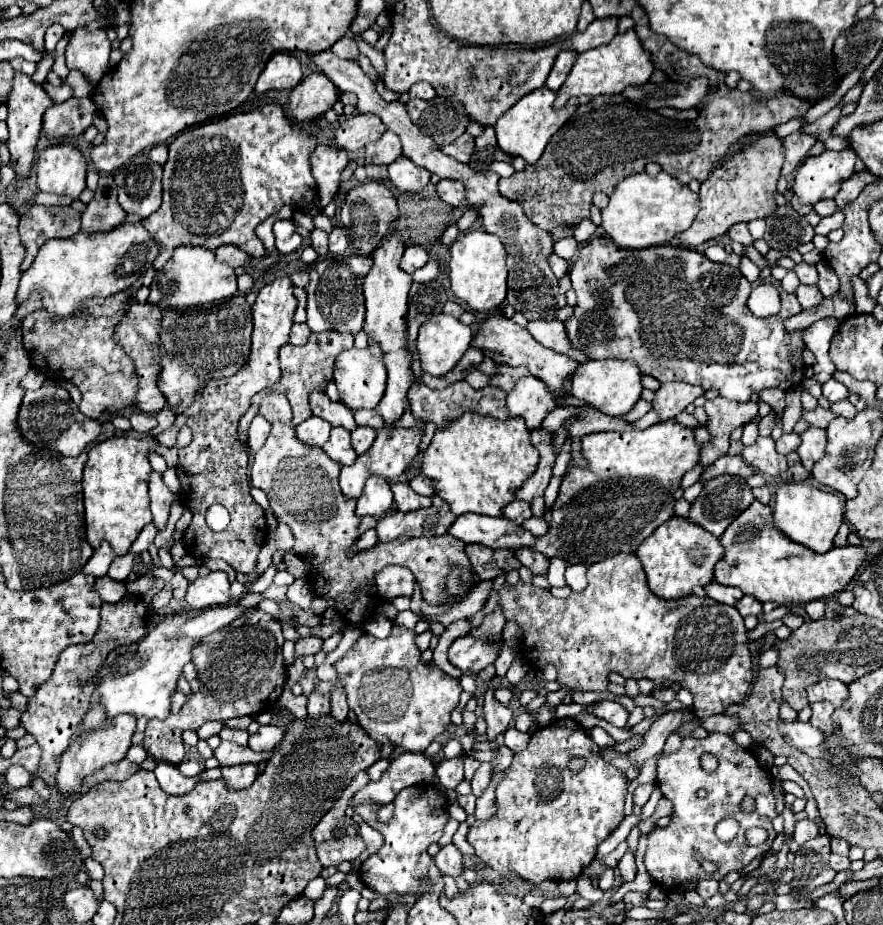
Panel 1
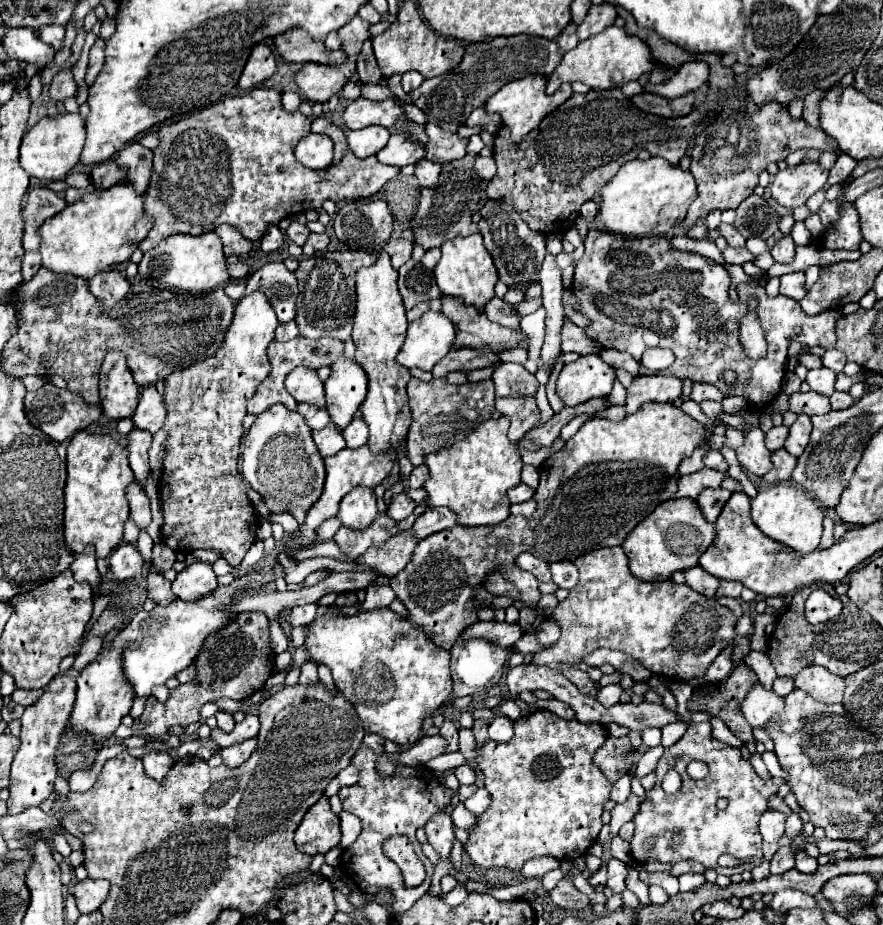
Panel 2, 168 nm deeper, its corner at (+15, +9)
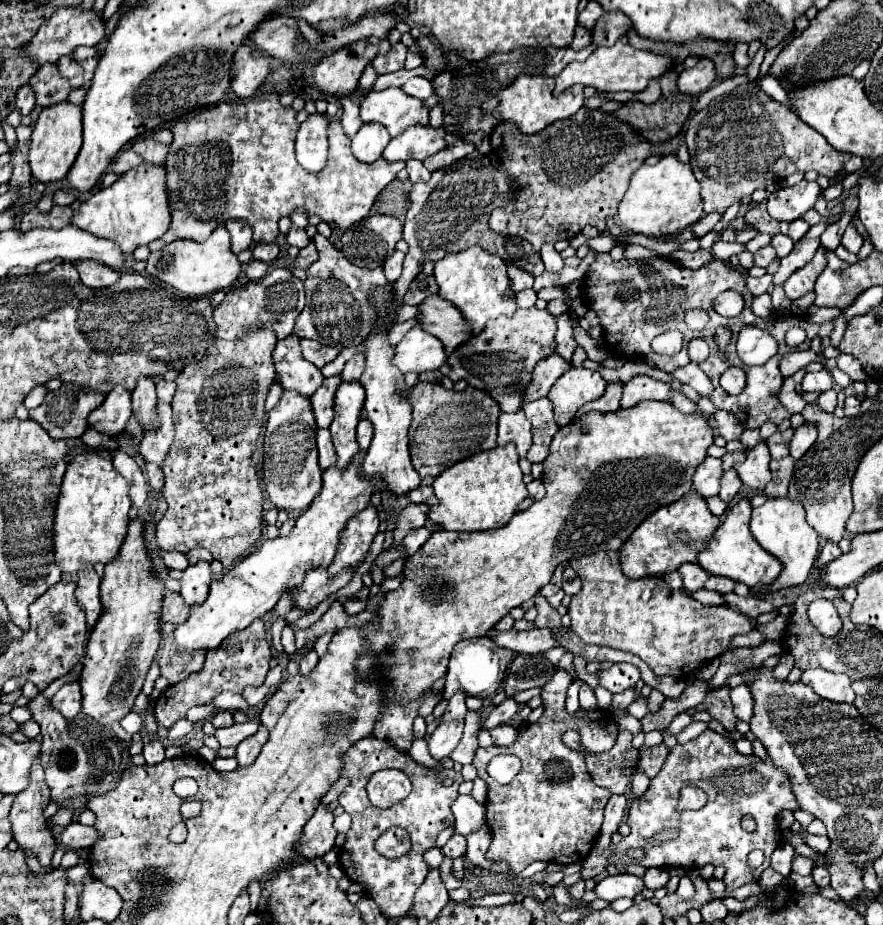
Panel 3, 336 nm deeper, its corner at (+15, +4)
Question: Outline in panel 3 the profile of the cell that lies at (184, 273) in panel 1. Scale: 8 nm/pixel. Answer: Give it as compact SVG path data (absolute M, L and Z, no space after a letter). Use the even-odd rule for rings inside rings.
M224 227L216 229L204 243L180 239L166 247L162 247L156 253L150 253L146 261L146 273L154 279L160 279L178 291L190 295L190 297L202 297L202 295L214 295L216 291L222 291L224 287L230 287L236 277L240 275L240 263L236 255L230 251L230 235Z

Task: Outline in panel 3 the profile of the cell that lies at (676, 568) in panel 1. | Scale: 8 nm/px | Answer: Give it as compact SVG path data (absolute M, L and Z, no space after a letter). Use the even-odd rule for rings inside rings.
M696 491L686 493L680 501L660 507L622 545L620 565L622 565L624 575L628 575L630 579L664 577L676 571L680 565L696 561L698 553L704 551L708 541L714 537L718 525L720 525L720 519L710 513L704 497L700 497Z

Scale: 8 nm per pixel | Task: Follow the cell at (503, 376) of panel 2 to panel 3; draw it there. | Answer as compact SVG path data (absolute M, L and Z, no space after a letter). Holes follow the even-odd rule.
M552 353L550 357L542 359L536 367L534 367L534 373L532 373L532 381L528 383L524 395L522 395L522 403L530 403L538 397L544 397L550 387L556 383L556 379L566 373L570 369L570 363L566 363L560 355Z

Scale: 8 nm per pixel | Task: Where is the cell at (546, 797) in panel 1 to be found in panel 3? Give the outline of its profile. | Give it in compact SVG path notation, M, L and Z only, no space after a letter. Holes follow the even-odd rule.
M556 671L552 681L548 681L544 685L541 692L543 715L536 721L530 723L514 741L514 745L510 747L498 747L498 745L490 745L490 747L478 747L476 755L474 755L474 767L478 769L478 777L482 777L488 783L488 799L486 799L486 825L492 831L492 843L490 849L486 853L488 861L506 861L508 867L518 875L524 871L524 867L528 867L532 861L560 861L560 855L564 855L570 861L584 861L588 857L588 853L592 851L592 845L596 843L596 837L600 833L602 827L602 819L604 819L604 807L608 803L608 797L612 795L608 789L598 787L590 773L586 771L586 755L590 753L604 753L610 751L616 735L618 735L618 725L614 721L614 715L610 711L604 709L596 709L596 711L584 711L580 709L576 715L568 715L565 709L566 689L572 683L572 677L566 671ZM574 729L580 733L580 749L570 749L568 745L564 745L562 735ZM500 753L512 753L516 757L522 759L522 769L516 775L516 779L512 779L508 785L500 785L494 779L490 779L490 775L486 773L486 765L492 757L500 755Z

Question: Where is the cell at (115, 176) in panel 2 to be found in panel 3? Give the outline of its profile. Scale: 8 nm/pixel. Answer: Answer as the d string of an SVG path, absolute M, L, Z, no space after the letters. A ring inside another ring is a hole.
M124 149L122 153L120 153L120 157L112 163L112 173L114 175L124 175L126 171L130 171L132 167L138 167L142 161L140 161L140 155L136 155L136 153L132 153L132 149Z

